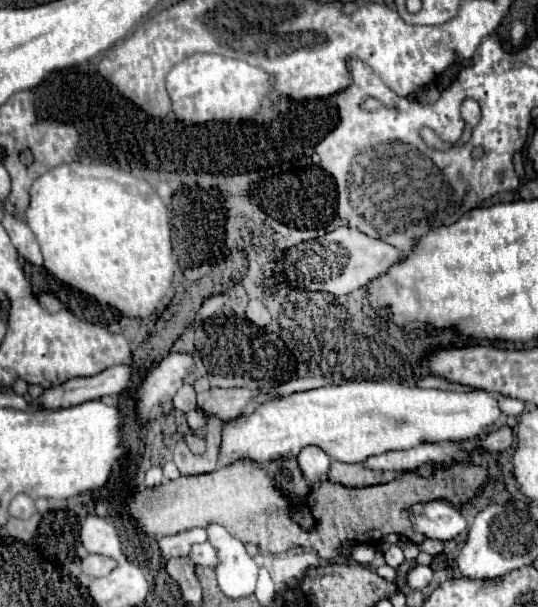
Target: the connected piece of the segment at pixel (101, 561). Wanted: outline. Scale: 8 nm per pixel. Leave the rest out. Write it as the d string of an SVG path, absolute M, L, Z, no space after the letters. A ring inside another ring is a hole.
M87 555L81 559L81 571L89 577L103 577L115 569L115 561L103 555Z

